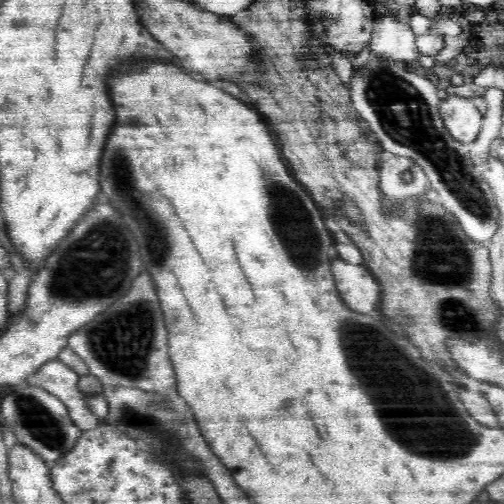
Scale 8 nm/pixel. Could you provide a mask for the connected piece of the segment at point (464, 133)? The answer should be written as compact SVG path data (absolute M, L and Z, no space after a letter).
M449 95L445 100L441 100L439 114L447 132L463 145L477 139L485 117L470 99Z

